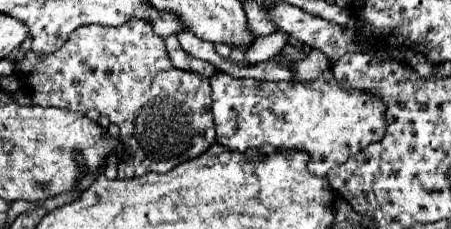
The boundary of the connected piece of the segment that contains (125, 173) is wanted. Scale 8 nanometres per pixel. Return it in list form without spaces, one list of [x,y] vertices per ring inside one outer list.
[[[130,19],[120,27],[78,27],[72,31],[62,49],[52,55],[36,55],[28,51],[26,59],[16,65],[16,75],[28,83],[32,91],[38,91],[38,97],[32,97],[34,105],[62,107],[80,113],[98,109],[102,115],[108,115],[108,119],[120,127],[120,141],[126,149],[126,159],[122,159],[118,165],[120,179],[140,177],[148,171],[168,173],[176,165],[202,155],[216,141],[210,107],[210,81],[196,73],[172,67],[164,39],[158,37],[152,25],[142,19]]]

